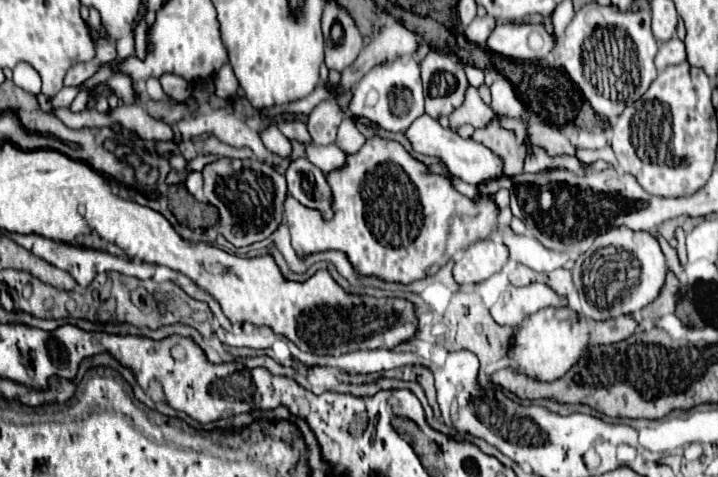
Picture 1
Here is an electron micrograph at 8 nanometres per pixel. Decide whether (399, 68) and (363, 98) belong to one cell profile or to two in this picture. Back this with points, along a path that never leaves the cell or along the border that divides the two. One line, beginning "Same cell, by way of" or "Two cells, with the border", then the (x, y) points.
Same cell, by way of (365, 87)

